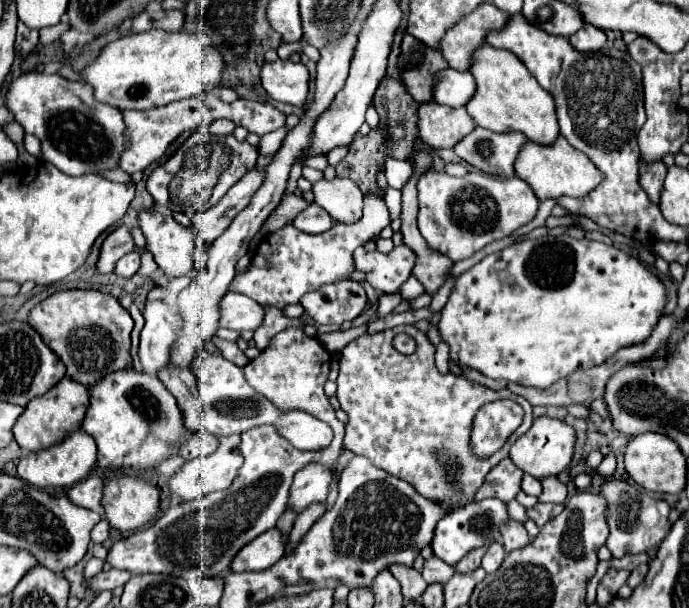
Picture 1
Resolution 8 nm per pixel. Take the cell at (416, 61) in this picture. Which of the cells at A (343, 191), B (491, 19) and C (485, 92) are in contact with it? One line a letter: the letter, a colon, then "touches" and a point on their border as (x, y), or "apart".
A: apart
B: touches (444, 58)
C: apart

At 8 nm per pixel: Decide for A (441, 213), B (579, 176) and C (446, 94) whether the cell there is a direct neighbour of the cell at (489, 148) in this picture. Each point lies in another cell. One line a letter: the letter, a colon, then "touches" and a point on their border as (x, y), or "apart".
A: touches (491, 174)
B: touches (517, 158)
C: apart

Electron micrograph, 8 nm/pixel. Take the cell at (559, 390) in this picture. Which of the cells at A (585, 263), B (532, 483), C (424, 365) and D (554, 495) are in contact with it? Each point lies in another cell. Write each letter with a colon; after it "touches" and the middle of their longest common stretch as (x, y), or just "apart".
A: touches (534, 386)
B: apart
C: touches (520, 396)
D: apart

